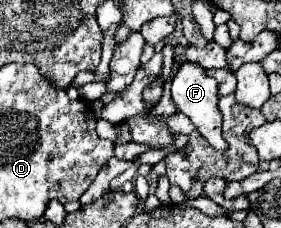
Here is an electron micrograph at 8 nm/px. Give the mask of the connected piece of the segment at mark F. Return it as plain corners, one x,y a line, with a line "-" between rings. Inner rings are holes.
184,62
178,72
172,78
172,100
178,106
182,114
190,118
190,122
196,126
196,130
208,140
208,144
214,150
224,150
228,148
226,140
222,138
222,114
218,110
218,82
206,74
206,70
198,62

